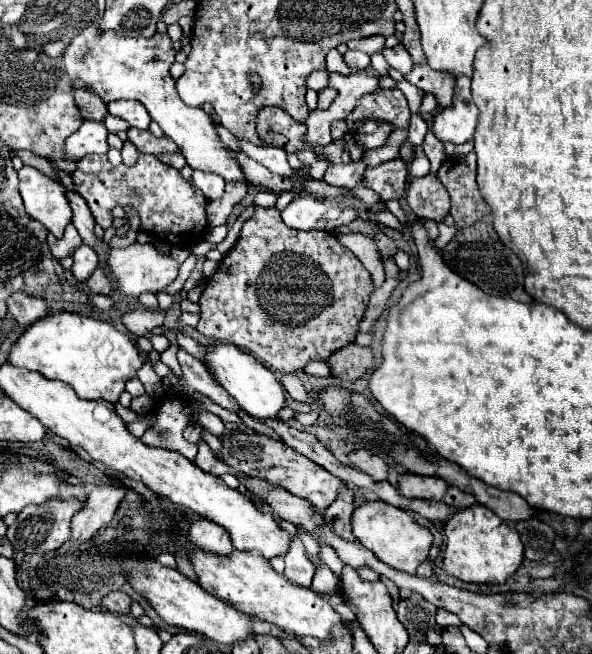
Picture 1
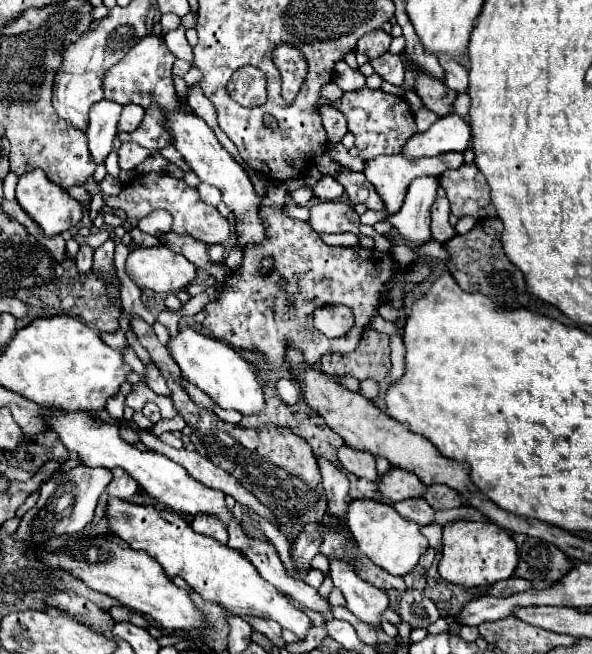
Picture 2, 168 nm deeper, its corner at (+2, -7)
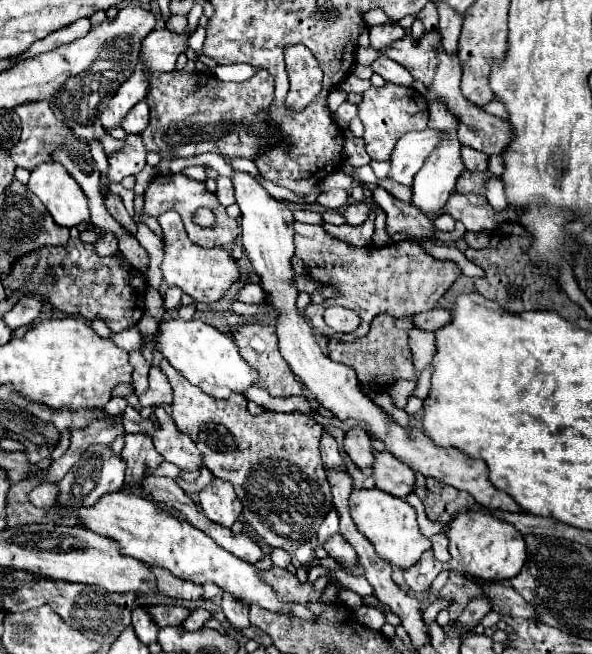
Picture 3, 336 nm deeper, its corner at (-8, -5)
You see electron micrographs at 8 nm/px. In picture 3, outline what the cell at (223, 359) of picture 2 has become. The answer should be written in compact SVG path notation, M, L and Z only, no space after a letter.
M169 320L159 324L157 350L197 388L205 394L225 400L233 392L245 394L251 386L255 386L257 372L241 358L233 338L229 334L219 332L217 328L201 322L201 320Z

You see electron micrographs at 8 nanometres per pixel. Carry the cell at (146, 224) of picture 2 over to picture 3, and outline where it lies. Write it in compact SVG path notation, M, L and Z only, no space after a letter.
M175 210L163 212L157 222L161 224L165 240L165 256L161 262L163 280L169 286L181 288L197 302L215 302L223 292L239 278L239 268L225 248L199 248L193 244L185 231L181 216Z

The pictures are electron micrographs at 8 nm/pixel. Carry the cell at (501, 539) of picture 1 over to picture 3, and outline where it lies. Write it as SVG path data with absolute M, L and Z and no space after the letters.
M459 512L455 520L451 520L447 528L449 538L449 552L451 558L459 564L463 574L469 574L483 582L499 582L509 580L517 572L521 572L527 552L525 552L525 540L521 532L507 522L501 522L497 518L491 518L485 512Z

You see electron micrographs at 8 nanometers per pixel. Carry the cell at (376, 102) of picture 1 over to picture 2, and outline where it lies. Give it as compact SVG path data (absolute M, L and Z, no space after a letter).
M361 88L345 92L337 102L337 108L345 112L349 122L349 132L355 134L355 146L363 160L371 160L379 154L399 154L401 146L417 132L413 112L403 96L385 94L383 90Z

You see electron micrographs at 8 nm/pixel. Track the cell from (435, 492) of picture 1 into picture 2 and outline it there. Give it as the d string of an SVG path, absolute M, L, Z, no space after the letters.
M393 466L381 476L377 488L381 494L385 494L385 498L389 498L389 502L419 498L425 492L425 484L413 472Z

